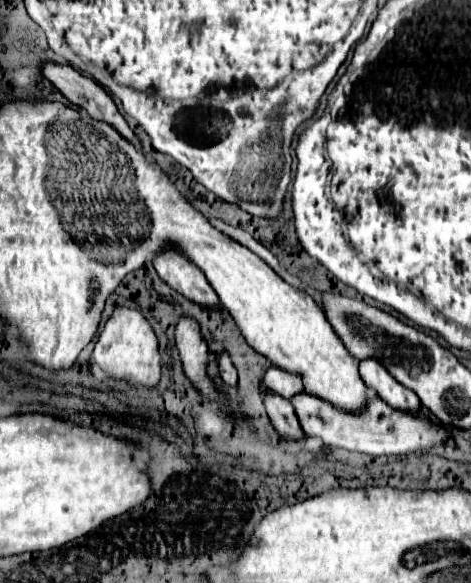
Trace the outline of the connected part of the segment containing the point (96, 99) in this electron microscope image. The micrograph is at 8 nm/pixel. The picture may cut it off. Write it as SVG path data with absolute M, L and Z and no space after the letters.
M53 61L41 63L41 75L45 79L49 79L71 103L87 109L93 119L111 123L123 137L127 137L129 141L139 145L139 141L135 139L127 121L117 111L117 105L113 103L113 99L93 79L81 75L67 63L53 63Z

